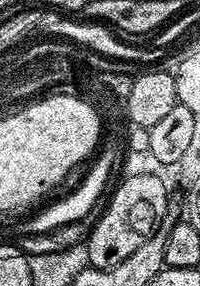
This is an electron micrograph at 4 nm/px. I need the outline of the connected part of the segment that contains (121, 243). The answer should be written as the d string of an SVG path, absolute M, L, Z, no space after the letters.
M135 173L127 177L115 190L110 190L103 214L98 214L91 234L87 236L85 244L88 247L88 266L93 269L108 269L117 267L124 259L129 259L145 239L155 234L161 222L167 216L169 202L167 202L167 185L155 173Z

